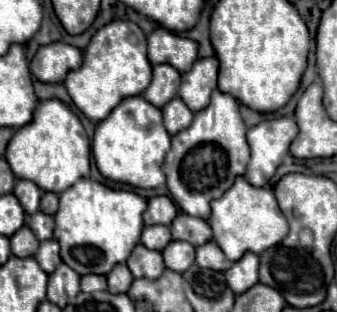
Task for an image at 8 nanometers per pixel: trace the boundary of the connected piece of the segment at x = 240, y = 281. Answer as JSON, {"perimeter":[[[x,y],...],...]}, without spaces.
{"perimeter":[[[248,252],[246,256],[242,256],[242,260],[234,262],[232,268],[224,272],[224,276],[236,294],[250,290],[254,284],[258,284],[258,256]]]}

